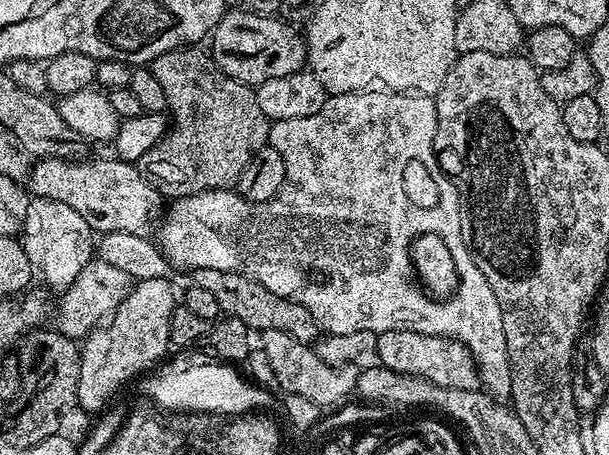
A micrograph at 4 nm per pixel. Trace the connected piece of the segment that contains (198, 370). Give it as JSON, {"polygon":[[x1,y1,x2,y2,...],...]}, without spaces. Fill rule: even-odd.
{"polygon":[[180,360,163,361,156,369,143,375,140,379,140,390,146,394,153,405,158,404,166,410,176,410,188,414,215,414,218,416,246,415,251,411,266,410,270,396,261,385,248,379,242,372,234,370,226,362,214,364,184,364]]}

